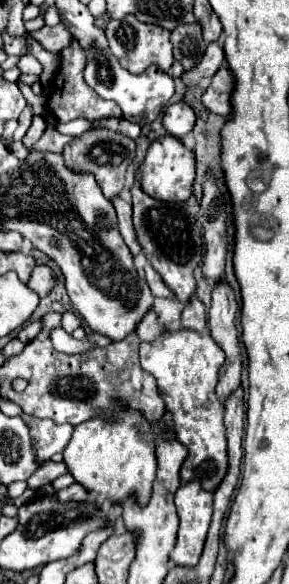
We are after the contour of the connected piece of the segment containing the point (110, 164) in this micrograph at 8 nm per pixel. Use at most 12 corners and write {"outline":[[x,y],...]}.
{"outline":[[107,128],[73,138],[63,156],[91,172],[111,200],[123,188],[135,140]]}

